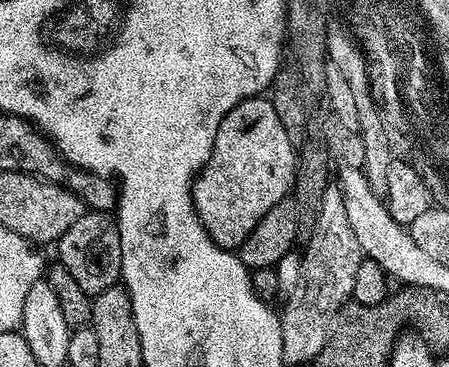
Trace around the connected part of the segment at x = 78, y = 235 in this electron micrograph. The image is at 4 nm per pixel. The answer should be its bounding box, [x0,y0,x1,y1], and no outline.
[58,210,121,297]

